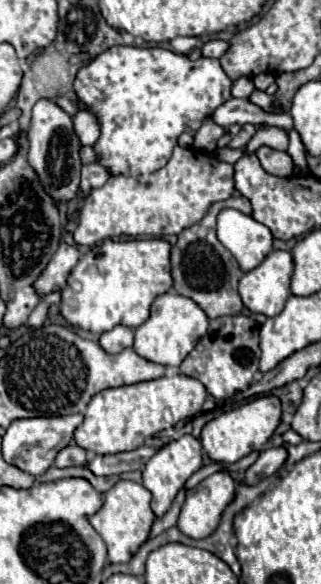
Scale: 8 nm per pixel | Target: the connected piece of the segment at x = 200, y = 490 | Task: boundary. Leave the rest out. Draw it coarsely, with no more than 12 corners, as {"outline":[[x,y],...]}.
{"outline":[[214,473],[188,491],[178,529],[208,537],[236,483]]}

